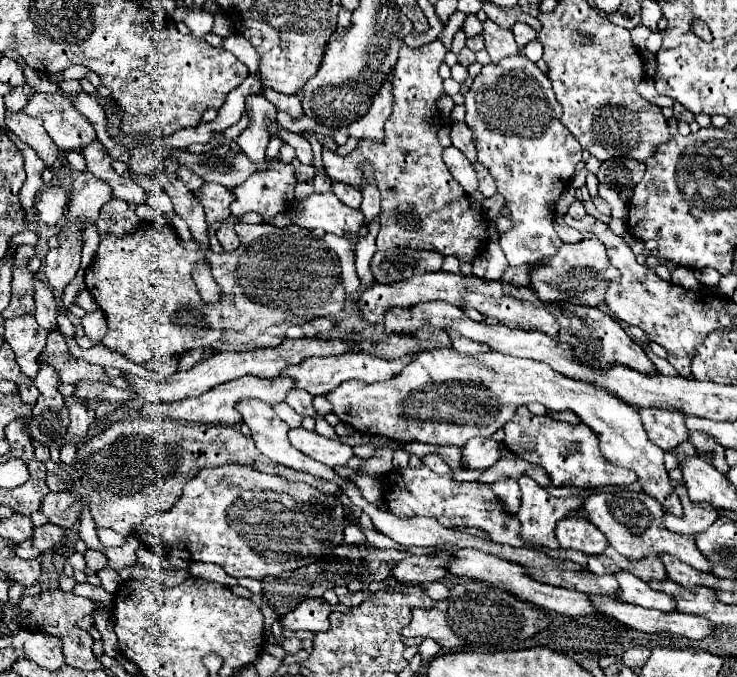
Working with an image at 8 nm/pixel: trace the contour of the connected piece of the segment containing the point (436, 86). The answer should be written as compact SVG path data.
M438 39L416 49L410 49L406 44L402 44L398 63L394 67L394 79L392 79L392 93L394 93L394 105L392 105L392 115L388 117L384 131L386 137L382 143L373 142L369 139L360 139L358 149L346 157L338 157L336 153L324 149L322 159L326 173L332 181L342 181L348 185L354 185L360 189L362 185L362 173L360 165L362 161L370 161L374 165L374 175L376 183L382 195L382 211L380 211L380 233L376 237L376 245L380 251L388 249L434 249L442 255L454 255L460 261L472 261L480 257L486 251L486 241L488 241L488 219L484 217L482 211L470 209L468 195L464 189L458 185L458 181L450 175L446 163L442 161L442 145L436 139L436 133L440 129L440 113L436 109L436 101L446 95L442 87L442 77L438 75L438 67L442 65L446 57L446 49Z

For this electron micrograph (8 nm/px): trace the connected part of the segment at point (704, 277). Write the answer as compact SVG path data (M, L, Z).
M702 269L702 271L694 271L694 275L696 275L696 279L702 283L702 285L708 285L708 287L714 287L714 285L718 285L718 281L720 281L720 273L718 271L714 271L714 269Z

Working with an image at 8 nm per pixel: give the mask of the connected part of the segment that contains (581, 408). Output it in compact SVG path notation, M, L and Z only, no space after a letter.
M434 349L418 353L396 377L378 383L346 381L326 395L326 399L332 403L332 413L360 433L384 435L396 443L418 441L454 447L464 447L472 437L494 435L514 417L518 405L542 403L552 411L568 409L598 435L600 451L608 461L632 469L644 493L658 499L670 513L682 515L682 503L664 467L664 449L648 441L640 413L624 401L618 401L618 397L574 381L540 361L492 351L464 355L454 349Z

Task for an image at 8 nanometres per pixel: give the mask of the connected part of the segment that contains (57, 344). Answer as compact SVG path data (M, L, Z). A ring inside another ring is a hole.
M58 331L48 337L48 345L42 351L42 355L38 357L38 361L40 363L50 361L50 365L54 365L60 381L64 381L64 383L76 383L76 381L84 381L84 379L108 383L108 377L100 365L92 365L82 359L76 361L76 357L68 351L64 335Z

